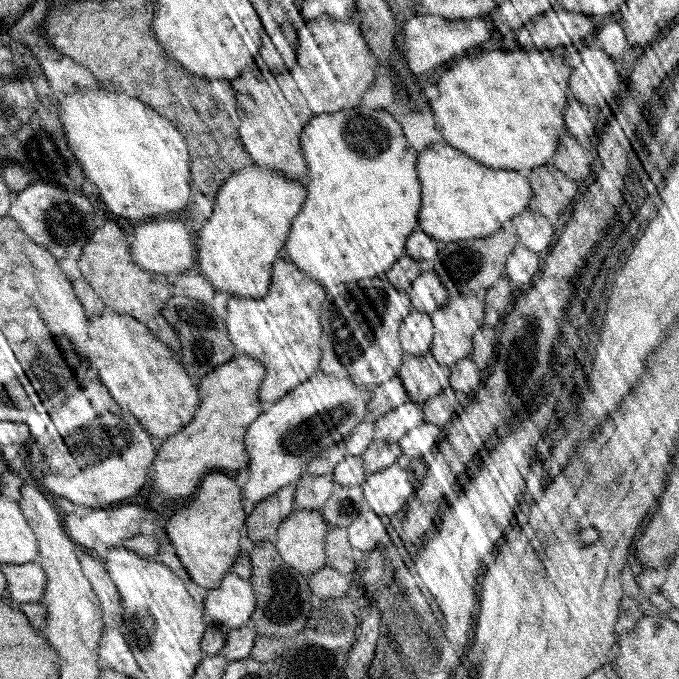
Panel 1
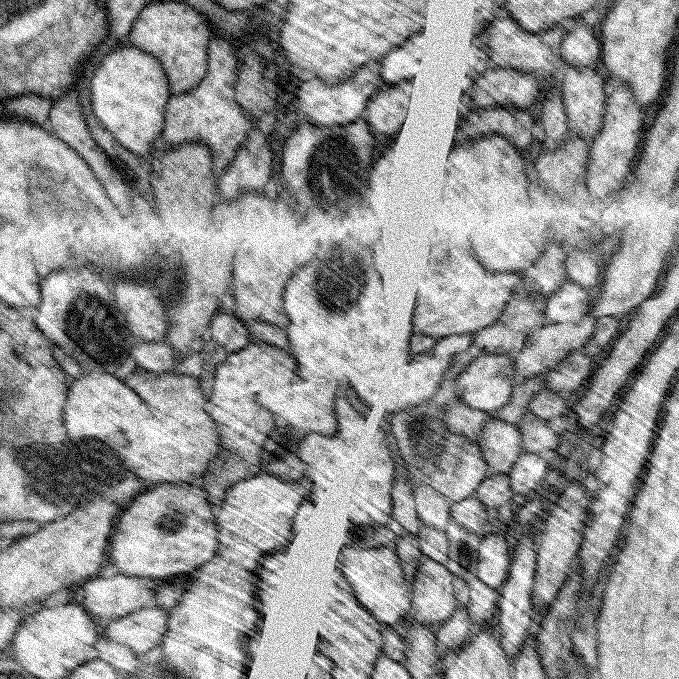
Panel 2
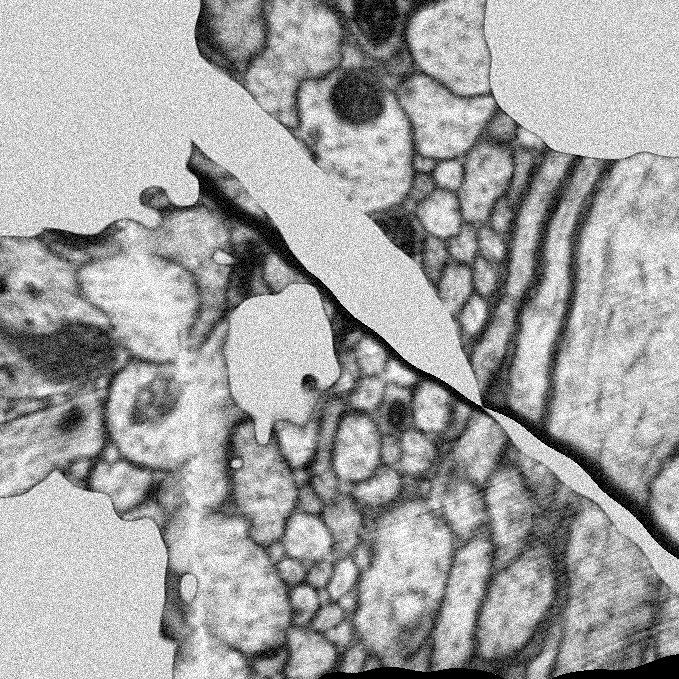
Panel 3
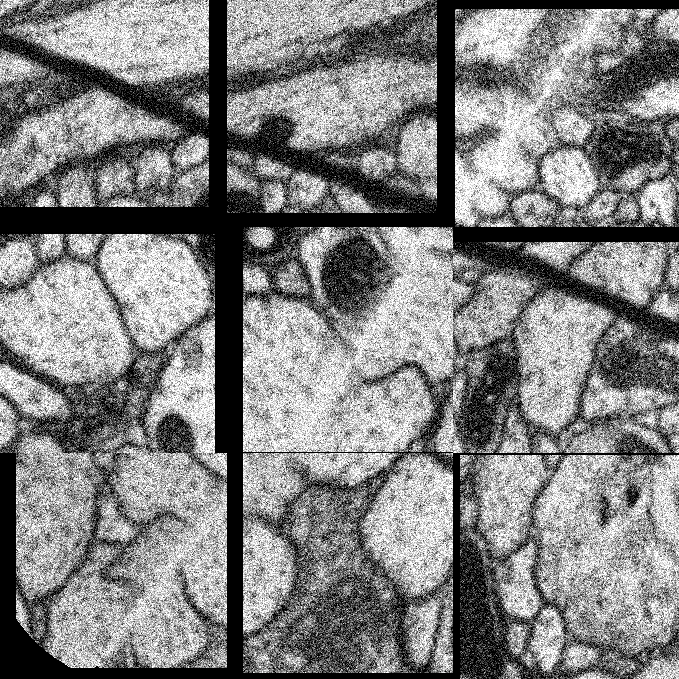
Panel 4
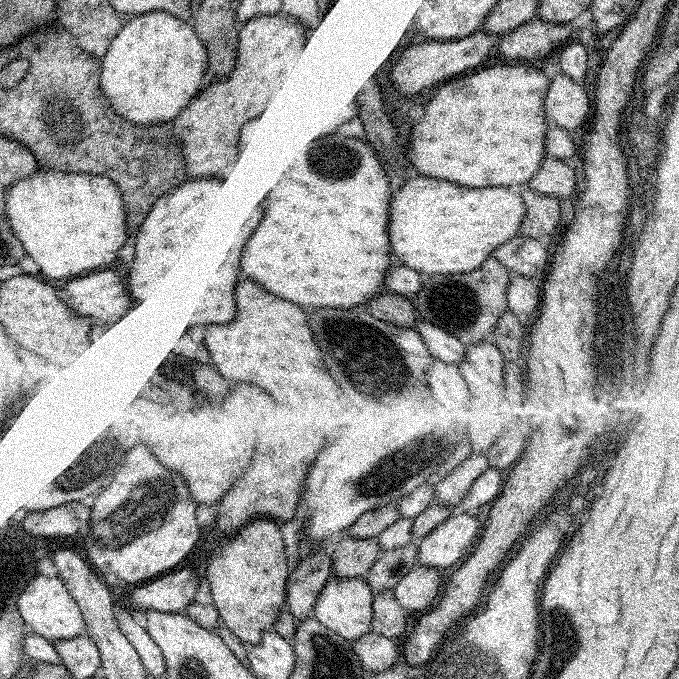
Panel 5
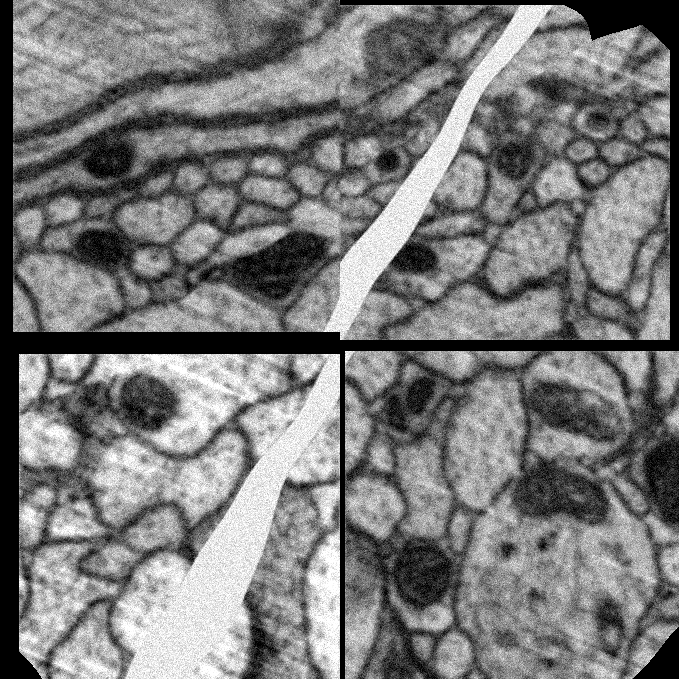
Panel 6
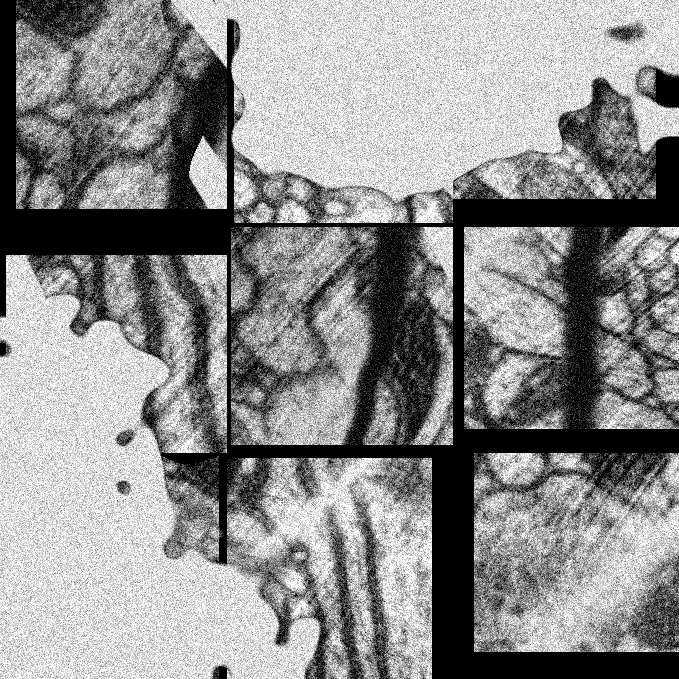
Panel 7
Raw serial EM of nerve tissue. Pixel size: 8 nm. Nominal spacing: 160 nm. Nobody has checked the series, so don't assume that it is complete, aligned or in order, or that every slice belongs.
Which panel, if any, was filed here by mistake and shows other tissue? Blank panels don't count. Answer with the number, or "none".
none

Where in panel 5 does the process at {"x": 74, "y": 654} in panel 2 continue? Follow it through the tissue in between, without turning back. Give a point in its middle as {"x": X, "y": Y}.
{"x": 46, "y": 604}

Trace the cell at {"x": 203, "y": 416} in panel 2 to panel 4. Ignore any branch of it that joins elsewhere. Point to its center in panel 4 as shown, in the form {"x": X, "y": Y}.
{"x": 559, "y": 326}

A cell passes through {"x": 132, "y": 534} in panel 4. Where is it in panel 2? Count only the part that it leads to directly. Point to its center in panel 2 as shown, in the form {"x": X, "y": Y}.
{"x": 254, "y": 167}

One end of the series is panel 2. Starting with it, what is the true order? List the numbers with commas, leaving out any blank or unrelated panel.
2, 3, 7, 6, 1, 5, 4

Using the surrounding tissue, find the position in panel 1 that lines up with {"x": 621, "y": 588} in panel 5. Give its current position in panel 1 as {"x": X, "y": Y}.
{"x": 547, "y": 593}

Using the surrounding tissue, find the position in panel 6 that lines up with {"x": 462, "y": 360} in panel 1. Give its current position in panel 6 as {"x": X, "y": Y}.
{"x": 189, "y": 183}

